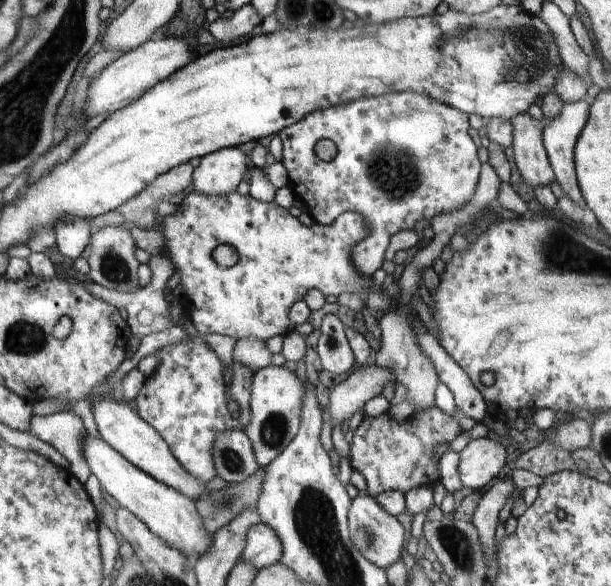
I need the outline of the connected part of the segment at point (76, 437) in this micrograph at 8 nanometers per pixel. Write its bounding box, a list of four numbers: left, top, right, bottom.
[29,411,90,485]

